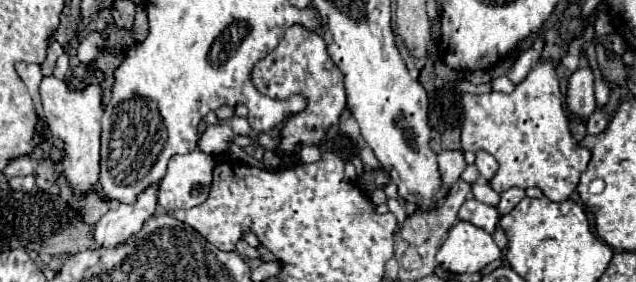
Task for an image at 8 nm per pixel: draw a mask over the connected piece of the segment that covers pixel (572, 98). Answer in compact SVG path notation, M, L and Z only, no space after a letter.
M581 67L577 69L567 87L567 107L579 115L579 117L589 117L597 103L593 97L593 71L591 67Z

